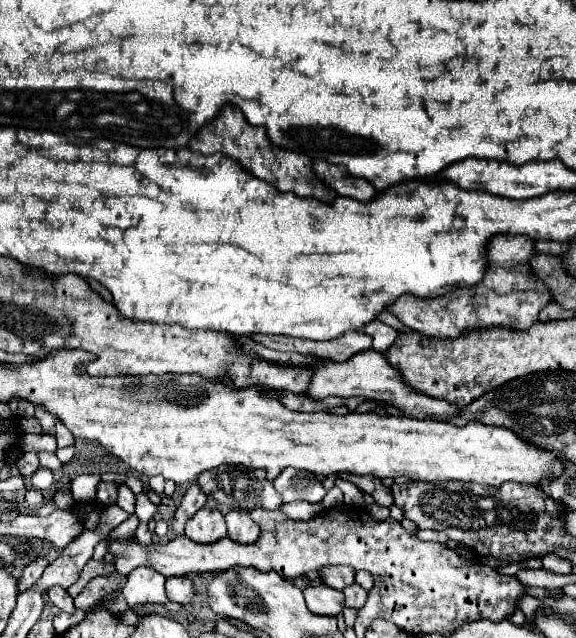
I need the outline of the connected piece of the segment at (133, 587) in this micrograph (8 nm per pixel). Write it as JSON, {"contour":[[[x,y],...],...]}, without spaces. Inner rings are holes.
{"contour":[[[137,567],[127,575],[127,583],[123,587],[123,595],[129,607],[149,605],[149,603],[165,603],[169,611],[179,611],[181,605],[169,603],[163,589],[165,577],[161,577],[155,569]]]}

